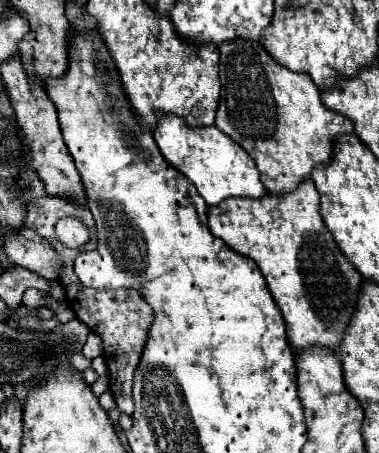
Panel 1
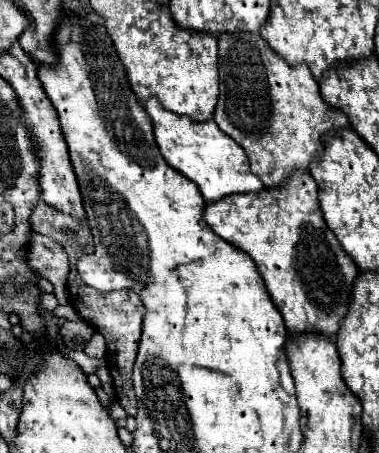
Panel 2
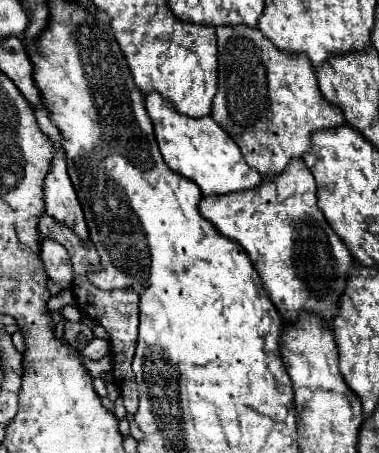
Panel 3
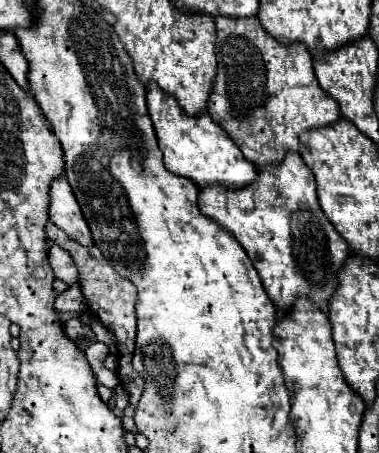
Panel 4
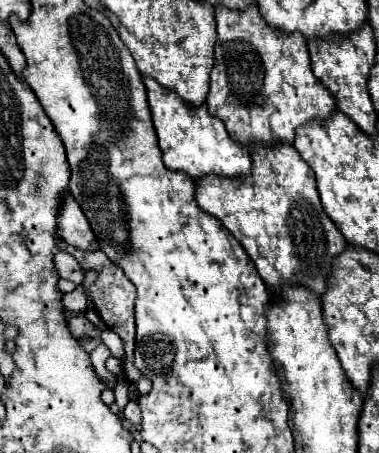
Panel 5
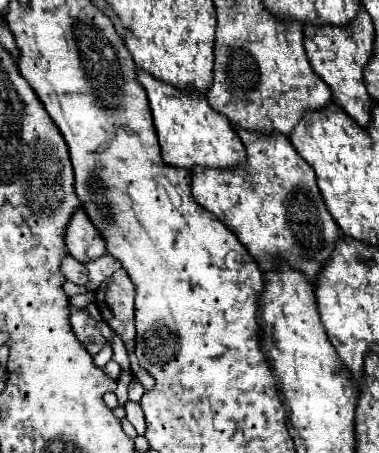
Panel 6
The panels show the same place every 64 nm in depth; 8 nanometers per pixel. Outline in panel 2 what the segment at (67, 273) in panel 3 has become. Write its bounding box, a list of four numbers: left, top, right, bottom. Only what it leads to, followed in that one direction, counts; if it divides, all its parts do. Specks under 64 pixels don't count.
[28,234,70,304]

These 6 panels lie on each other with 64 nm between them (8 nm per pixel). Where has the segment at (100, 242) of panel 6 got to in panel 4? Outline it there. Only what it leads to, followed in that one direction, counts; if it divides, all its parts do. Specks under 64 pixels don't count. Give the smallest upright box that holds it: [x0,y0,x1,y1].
[50,178,94,246]

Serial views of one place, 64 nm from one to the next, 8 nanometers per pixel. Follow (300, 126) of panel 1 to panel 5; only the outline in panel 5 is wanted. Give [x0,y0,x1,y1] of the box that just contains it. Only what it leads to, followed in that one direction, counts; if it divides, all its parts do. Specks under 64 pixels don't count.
[206,4,336,144]

